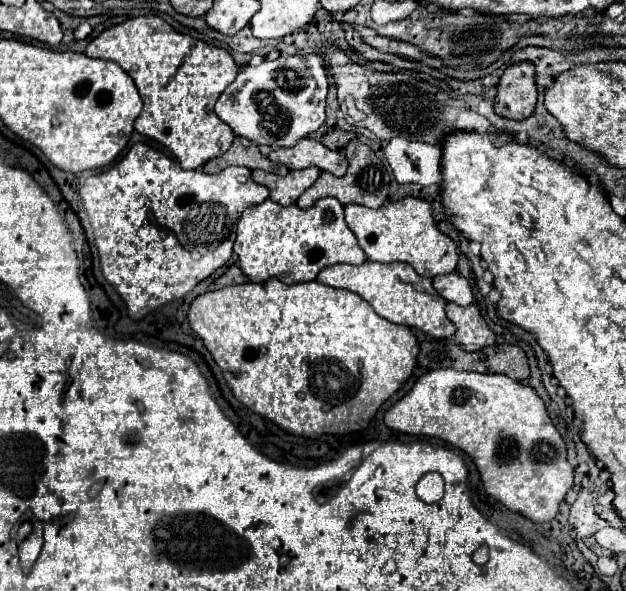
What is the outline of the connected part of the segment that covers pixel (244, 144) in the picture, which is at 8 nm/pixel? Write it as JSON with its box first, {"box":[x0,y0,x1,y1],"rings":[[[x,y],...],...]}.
{"box":[202,136,288,176],"rings":[[[238,136],[234,138],[234,144],[232,144],[232,148],[226,154],[206,162],[202,170],[208,172],[208,174],[214,174],[214,172],[220,172],[220,170],[224,170],[228,166],[246,166],[250,170],[260,168],[260,170],[266,170],[266,172],[272,172],[272,174],[278,174],[278,176],[286,176],[288,174],[286,166],[272,164],[272,160],[262,156],[258,146],[252,144],[252,140],[238,138]]]}

